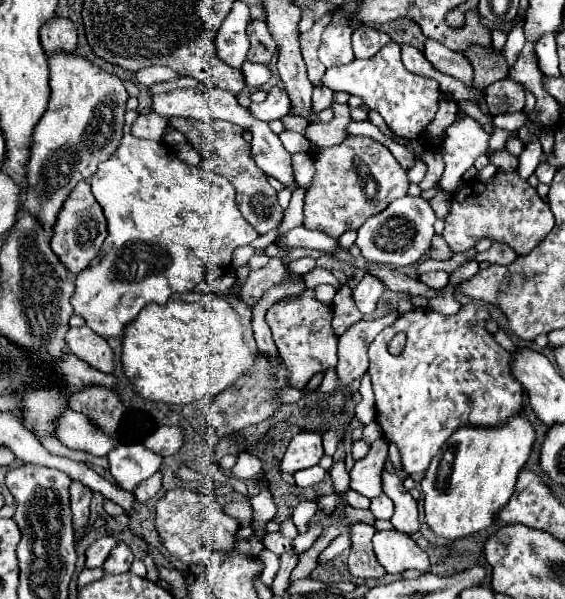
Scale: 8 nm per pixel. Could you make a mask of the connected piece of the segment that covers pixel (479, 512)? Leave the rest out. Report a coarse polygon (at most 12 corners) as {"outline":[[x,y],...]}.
{"outline":[[464,426],[432,458],[424,514],[442,538],[488,528],[534,426]]}

